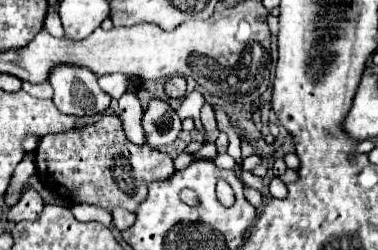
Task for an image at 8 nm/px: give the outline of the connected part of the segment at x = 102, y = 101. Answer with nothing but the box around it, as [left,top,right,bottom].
[48,64,110,116]

